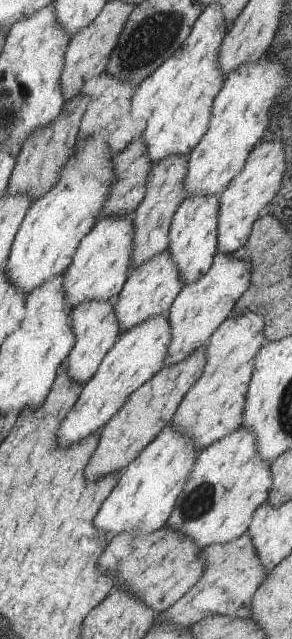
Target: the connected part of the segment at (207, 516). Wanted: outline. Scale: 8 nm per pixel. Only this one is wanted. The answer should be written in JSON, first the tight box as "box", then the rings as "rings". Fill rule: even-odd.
{"box":[168,426,273,550],"rings":[[[241,426],[233,435],[224,437],[199,454],[168,524],[189,536],[201,550],[215,544],[230,544],[249,532],[255,512],[268,502],[273,484],[271,463],[261,459],[256,437]]]}

